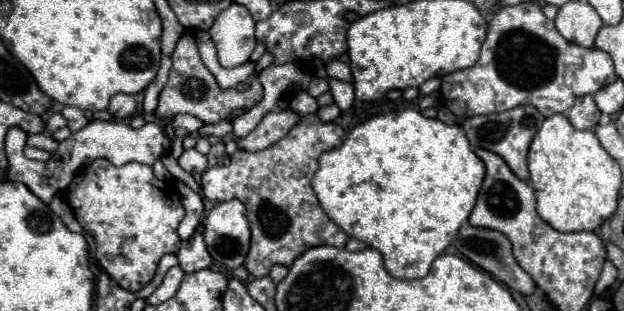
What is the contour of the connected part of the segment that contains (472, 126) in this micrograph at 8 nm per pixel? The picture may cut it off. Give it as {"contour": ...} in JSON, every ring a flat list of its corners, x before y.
{"contour":[[522,105,522,107,514,107,512,111,466,119,462,123,462,129,466,131,466,137,468,137,472,147,484,147,488,151,498,153,508,163,508,167,512,169,512,173,516,177,520,177,522,181,528,181,530,179,528,161,526,161,528,159,528,147,532,143,532,137,542,127,542,121,544,121,544,117,540,115,540,111,536,111,536,107]]}

